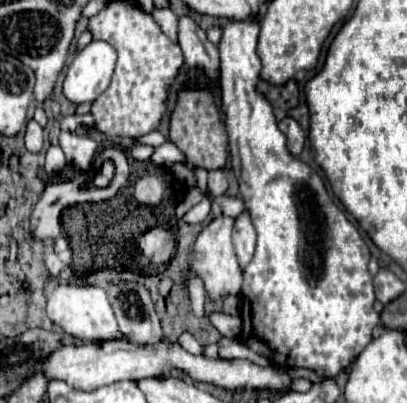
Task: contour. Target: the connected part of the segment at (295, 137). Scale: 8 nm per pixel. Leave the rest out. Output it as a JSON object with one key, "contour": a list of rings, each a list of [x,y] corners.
{"contour":[[[284,118],[278,122],[278,128],[286,134],[286,140],[288,140],[288,150],[292,156],[298,156],[304,148],[304,132],[300,128],[300,124],[294,120],[294,118]]]}

